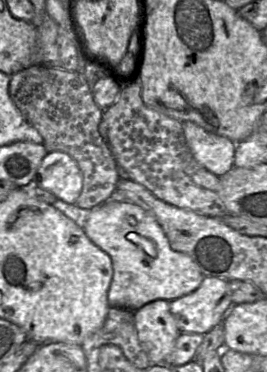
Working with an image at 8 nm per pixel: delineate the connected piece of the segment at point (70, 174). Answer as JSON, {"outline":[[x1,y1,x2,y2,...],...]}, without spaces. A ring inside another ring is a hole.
{"outline":[[49,152,42,160,33,186,47,190,57,199,76,204,83,188,83,176,77,162,67,153]]}

